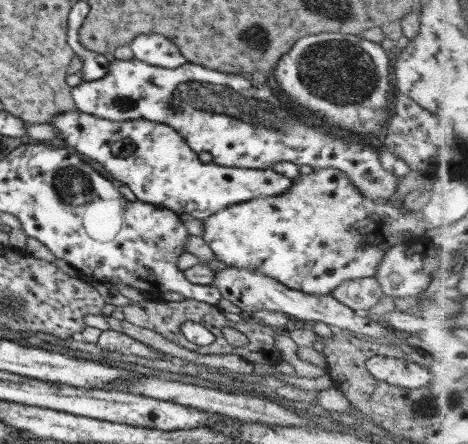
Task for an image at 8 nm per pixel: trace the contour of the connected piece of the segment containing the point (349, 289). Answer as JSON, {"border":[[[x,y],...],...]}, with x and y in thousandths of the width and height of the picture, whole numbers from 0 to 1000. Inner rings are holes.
{"border":[[[801,622],[735,631],[707,660],[726,682],[763,705],[782,707],[823,662]]]}

